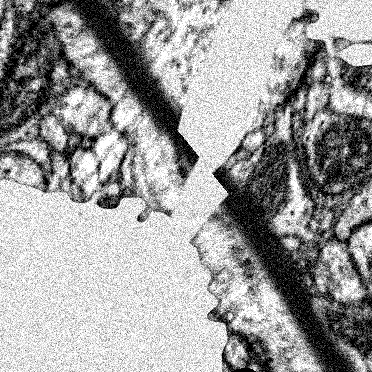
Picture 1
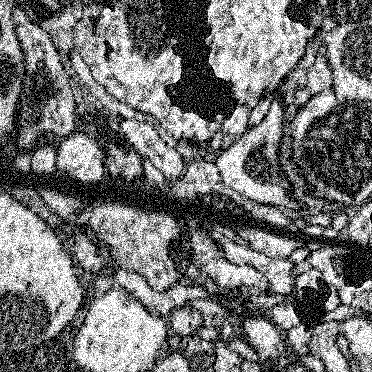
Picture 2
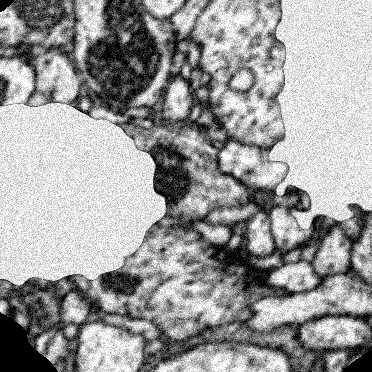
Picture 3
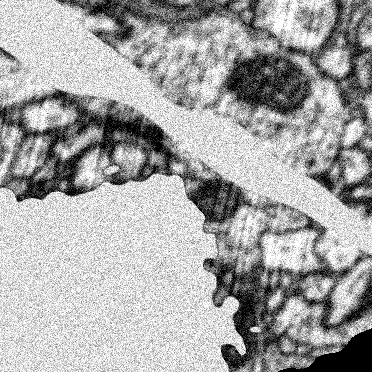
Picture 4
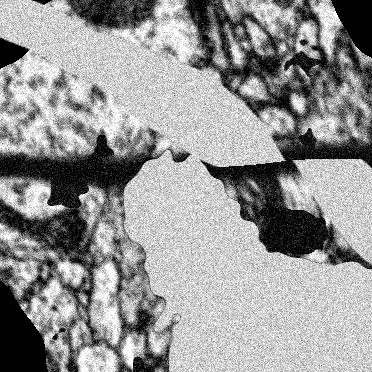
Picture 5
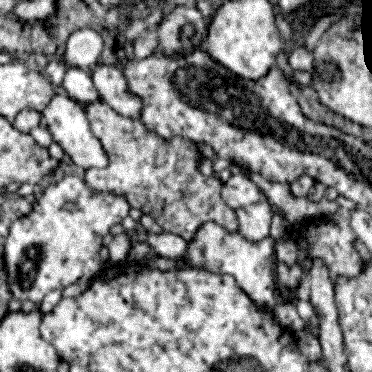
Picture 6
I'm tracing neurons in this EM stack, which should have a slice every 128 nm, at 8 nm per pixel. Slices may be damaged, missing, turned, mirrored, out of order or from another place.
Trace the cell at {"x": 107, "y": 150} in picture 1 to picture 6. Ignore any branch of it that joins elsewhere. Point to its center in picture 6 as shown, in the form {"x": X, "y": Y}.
{"x": 239, "y": 191}

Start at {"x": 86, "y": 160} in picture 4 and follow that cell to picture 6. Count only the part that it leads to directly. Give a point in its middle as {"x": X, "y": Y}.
{"x": 255, "y": 219}

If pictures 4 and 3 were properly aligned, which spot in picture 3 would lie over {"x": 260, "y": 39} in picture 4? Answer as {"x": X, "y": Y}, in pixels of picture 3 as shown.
{"x": 144, "y": 318}

